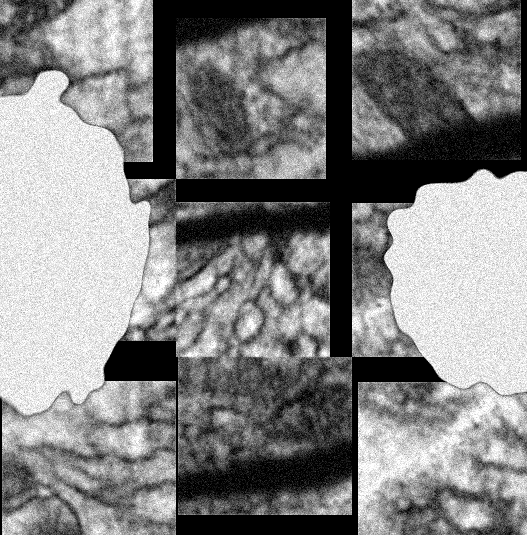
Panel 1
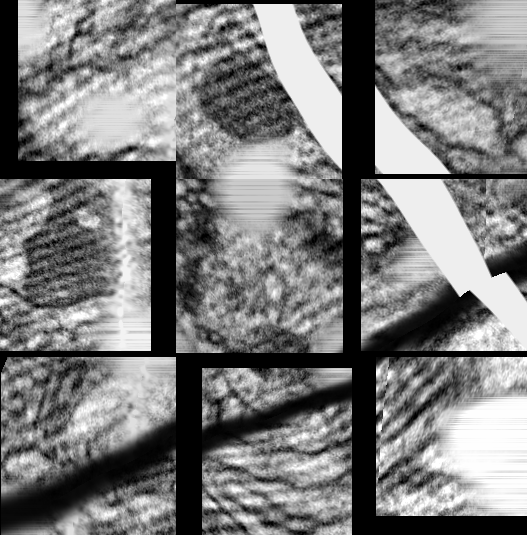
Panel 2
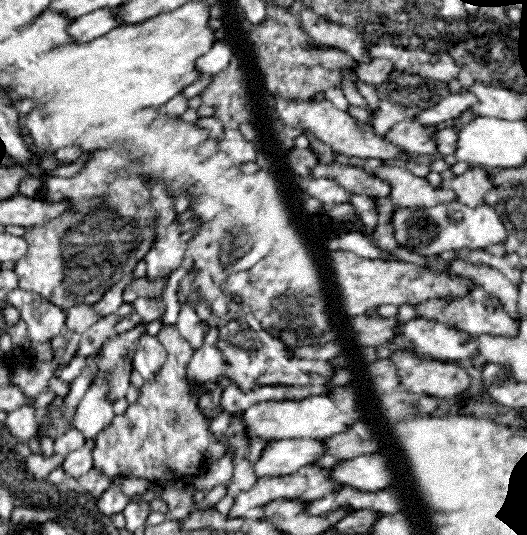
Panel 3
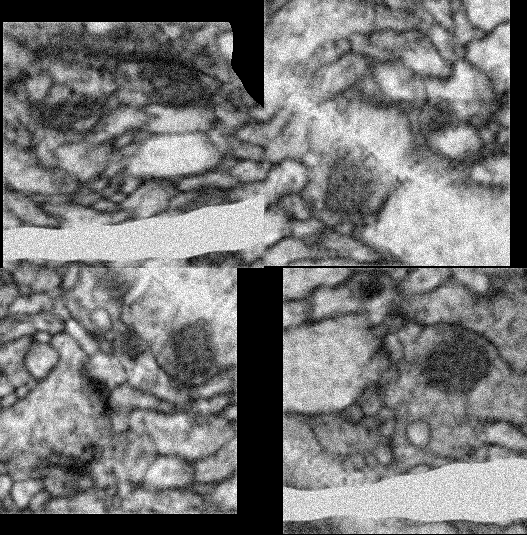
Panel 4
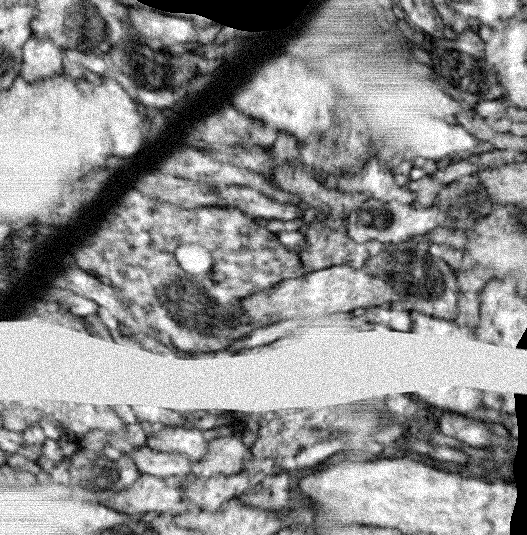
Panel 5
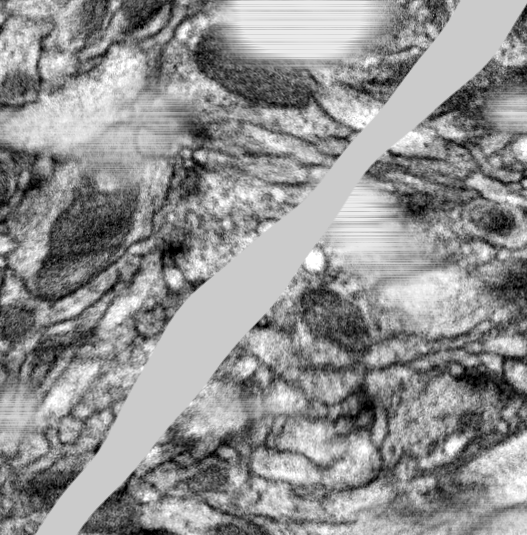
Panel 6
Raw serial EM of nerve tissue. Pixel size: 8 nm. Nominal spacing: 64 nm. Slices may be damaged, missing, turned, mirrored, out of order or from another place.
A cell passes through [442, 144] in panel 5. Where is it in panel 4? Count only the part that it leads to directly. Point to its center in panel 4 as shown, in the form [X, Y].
[172, 156]

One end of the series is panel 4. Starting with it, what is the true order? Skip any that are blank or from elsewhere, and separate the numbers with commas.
4, 3, 1, 2, 6, 5

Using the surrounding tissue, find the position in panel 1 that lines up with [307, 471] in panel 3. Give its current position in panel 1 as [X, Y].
[83, 425]

